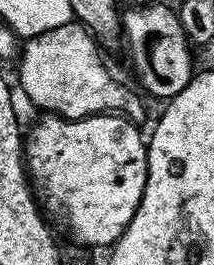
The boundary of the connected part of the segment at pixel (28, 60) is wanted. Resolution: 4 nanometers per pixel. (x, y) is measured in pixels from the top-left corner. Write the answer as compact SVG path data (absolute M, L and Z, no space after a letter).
M76 21L59 25L59 29L47 29L47 33L24 40L20 48L16 66L17 75L21 78L21 91L35 106L42 107L42 112L59 115L63 119L120 113L132 123L140 124L145 115L142 96L116 83L101 55L103 51L97 40Z

